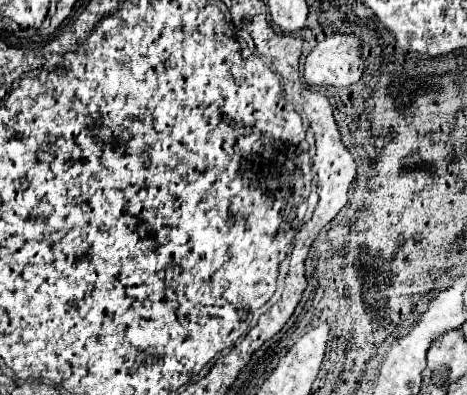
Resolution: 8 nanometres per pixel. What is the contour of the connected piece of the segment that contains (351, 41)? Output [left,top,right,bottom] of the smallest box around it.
[304,35,362,87]

